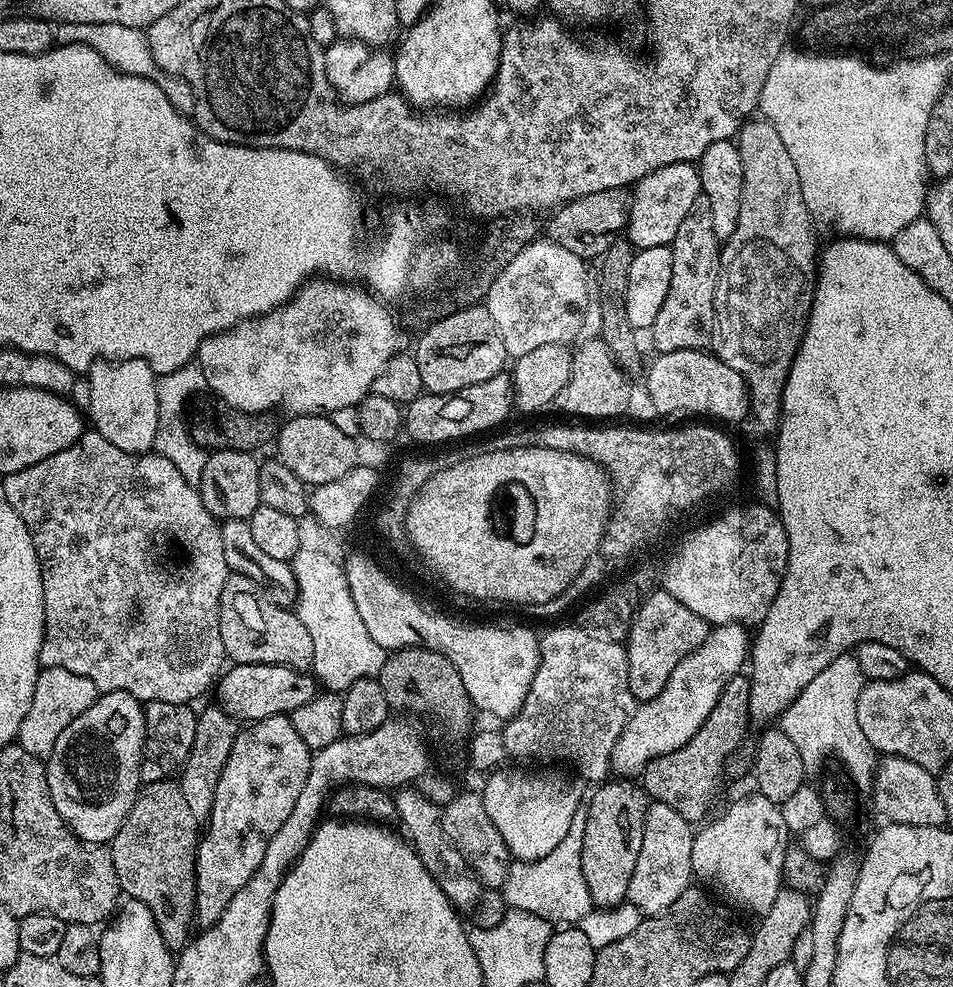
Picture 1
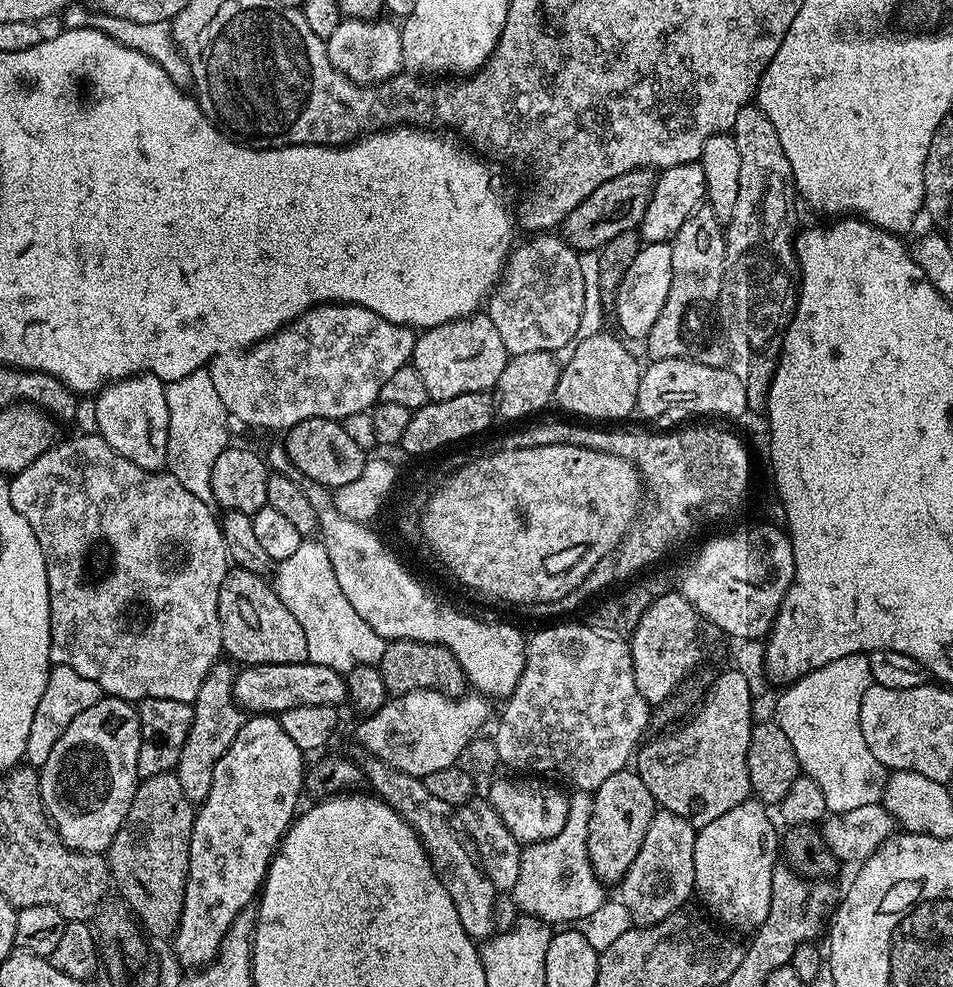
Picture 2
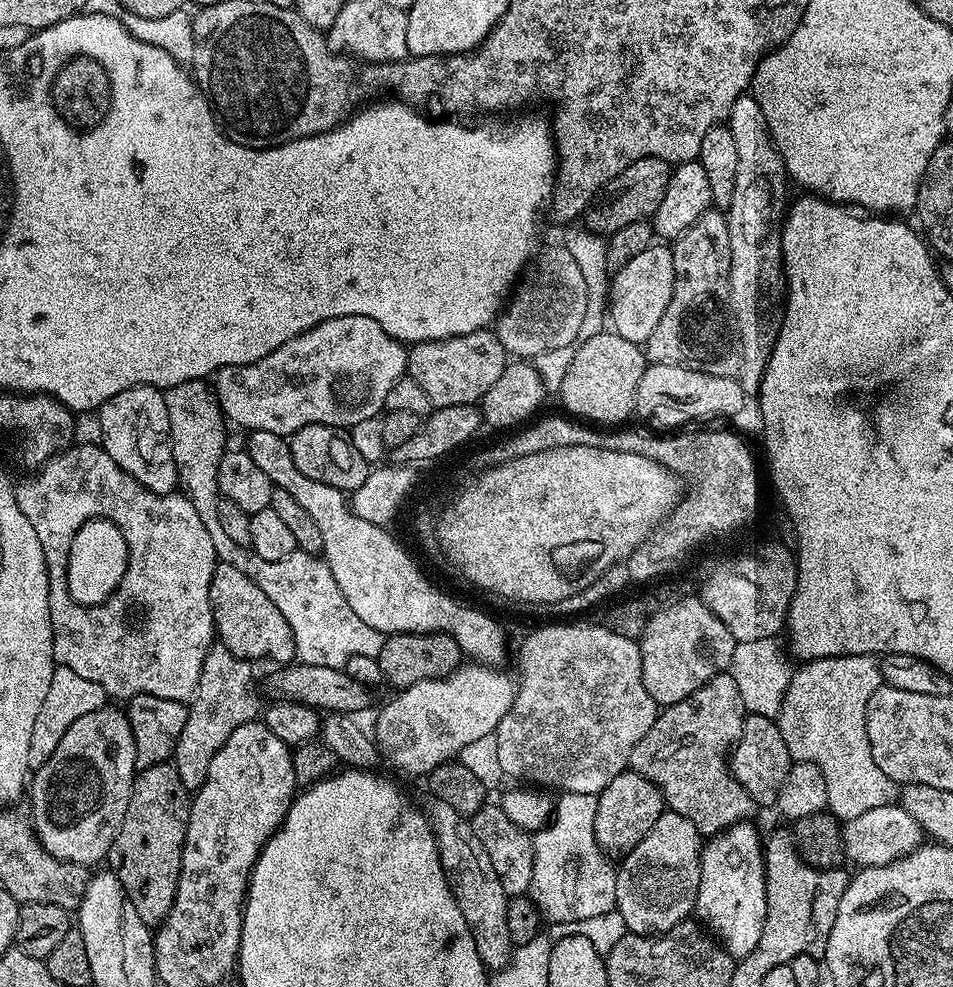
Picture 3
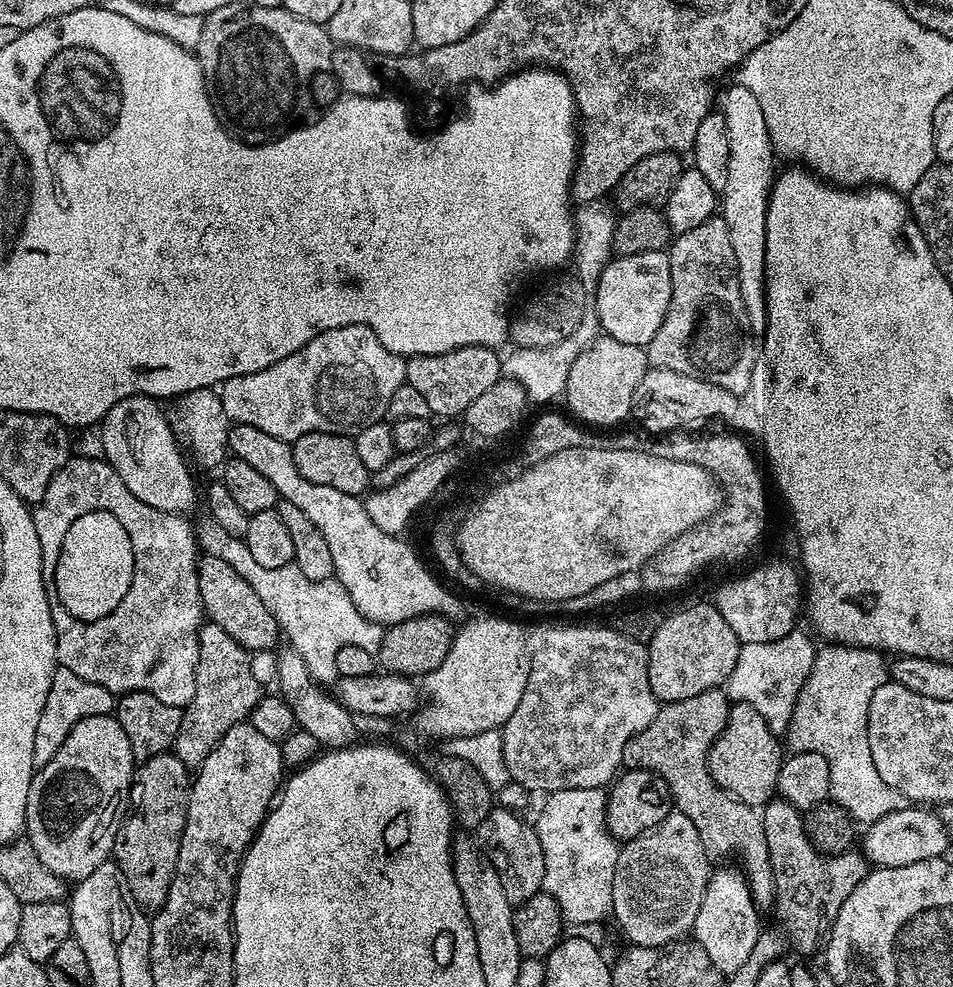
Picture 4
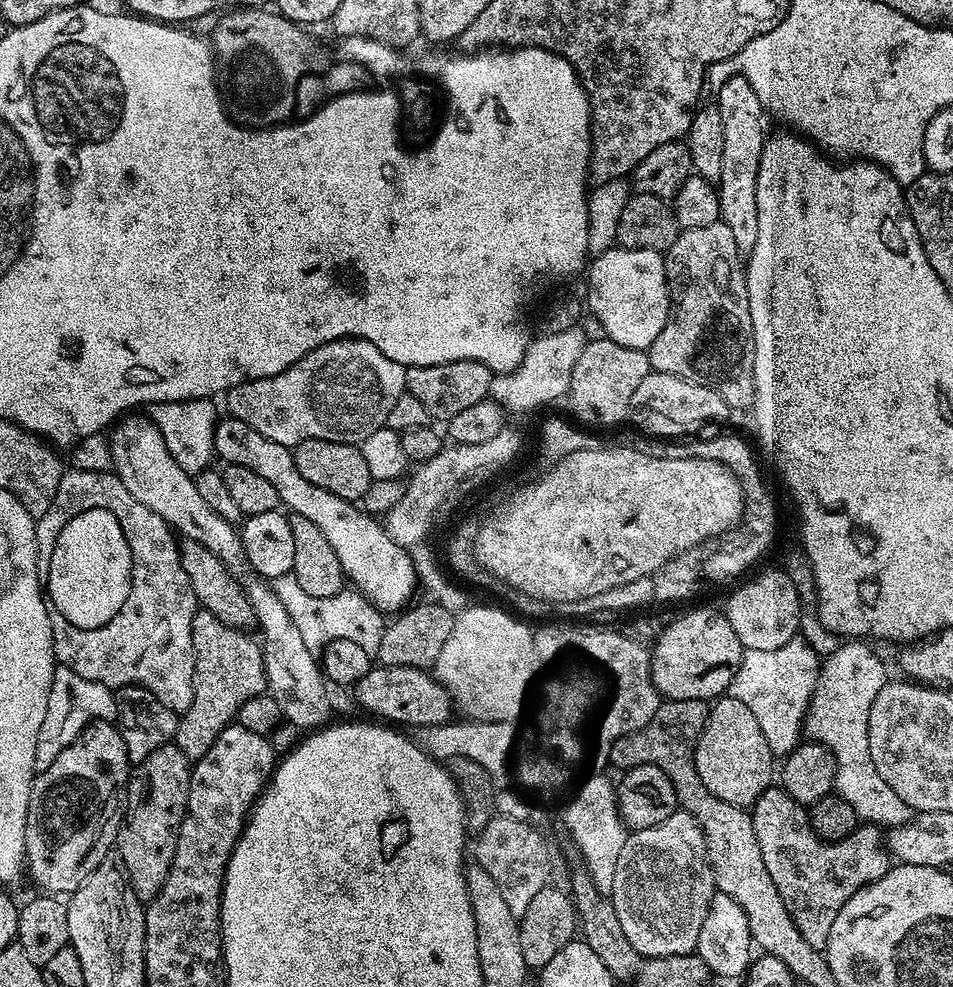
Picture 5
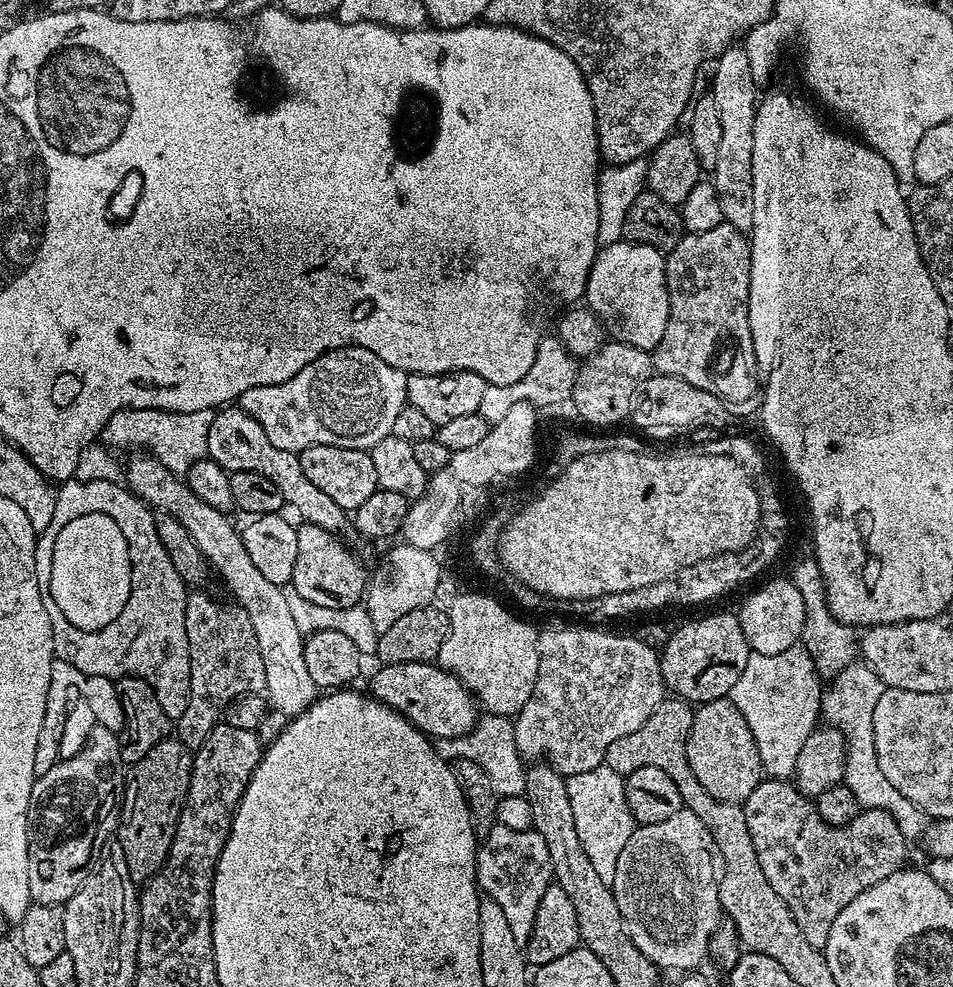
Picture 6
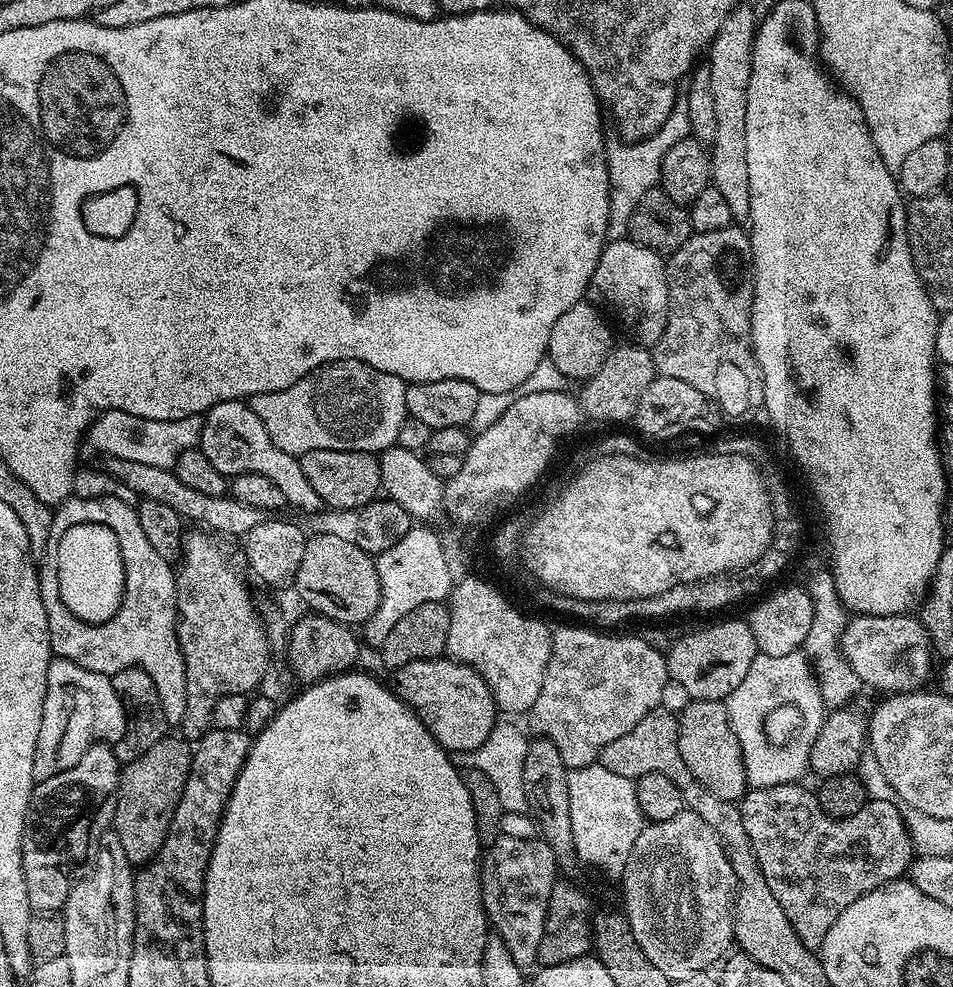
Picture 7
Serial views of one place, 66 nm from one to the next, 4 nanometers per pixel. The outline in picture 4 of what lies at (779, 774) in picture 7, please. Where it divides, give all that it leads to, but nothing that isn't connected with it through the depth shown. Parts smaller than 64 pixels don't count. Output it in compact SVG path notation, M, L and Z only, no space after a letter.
M793 630L786 638L777 638L774 642L741 644L738 662L734 662L734 670L730 670L726 681L729 701L754 706L766 718L770 730L777 734L787 730L800 687L806 682L818 651L817 645L812 645L813 637L807 631L800 631Z

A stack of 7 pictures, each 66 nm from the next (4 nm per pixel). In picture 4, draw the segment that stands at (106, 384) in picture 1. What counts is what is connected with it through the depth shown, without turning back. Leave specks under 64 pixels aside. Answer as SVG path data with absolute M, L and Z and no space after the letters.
M131 396L119 400L105 414L99 425L100 444L104 447L103 459L115 470L118 478L126 482L126 490L154 506L154 510L188 514L198 502L196 484L192 481L192 472L184 465L184 456L176 445L176 436L159 408L157 401L150 396Z

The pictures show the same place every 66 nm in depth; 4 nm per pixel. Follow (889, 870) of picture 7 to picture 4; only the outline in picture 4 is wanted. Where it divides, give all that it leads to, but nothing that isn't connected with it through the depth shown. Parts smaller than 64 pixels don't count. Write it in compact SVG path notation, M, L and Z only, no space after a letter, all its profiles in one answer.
M773 798L763 805L760 821L766 834L770 870L774 870L776 920L785 938L798 951L816 952L819 948L821 951L827 945L842 902L867 878L870 865L860 850L837 856L820 853L806 834L802 812L781 798Z

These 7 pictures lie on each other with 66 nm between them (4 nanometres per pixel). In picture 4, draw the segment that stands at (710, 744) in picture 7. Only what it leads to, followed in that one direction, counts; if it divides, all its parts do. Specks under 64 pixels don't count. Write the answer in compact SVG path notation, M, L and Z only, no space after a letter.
M733 703L722 734L708 751L708 773L717 786L726 789L735 800L759 809L777 795L776 783L785 757L781 737L770 730L766 718L762 718L754 706Z

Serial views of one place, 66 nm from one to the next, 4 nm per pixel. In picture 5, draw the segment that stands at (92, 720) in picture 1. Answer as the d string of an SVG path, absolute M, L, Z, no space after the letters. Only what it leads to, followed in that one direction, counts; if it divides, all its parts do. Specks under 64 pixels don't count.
M93 720L91 724L87 724L78 734L78 738L74 738L74 742L70 742L70 746L66 746L66 750L62 750L62 754L58 754L58 758L54 758L54 762L50 762L50 766L46 766L46 770L39 773L32 781L32 789L30 790L30 806L28 807L28 817L26 818L26 838L24 839L24 855L26 857L26 872L32 880L37 884L37 889L43 890L48 894L71 894L84 883L84 879L91 874L98 866L98 862L102 862L102 858L109 855L113 851L116 834L120 830L120 821L122 819L122 809L126 804L126 789L128 786L128 778L130 775L130 765L128 755L126 754L126 742L122 742L122 734L119 727L111 720Z

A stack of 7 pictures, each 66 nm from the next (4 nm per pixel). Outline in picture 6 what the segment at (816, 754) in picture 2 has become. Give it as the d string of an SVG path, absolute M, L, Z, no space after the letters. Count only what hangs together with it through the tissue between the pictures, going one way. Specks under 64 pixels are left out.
M863 662L850 663L839 671L830 683L832 684L829 688L827 685L821 695L821 717L829 727L841 731L847 743L845 773L848 788L858 798L861 809L880 809L891 814L905 841L921 839L928 829L930 818L887 781L881 767L878 766L877 754L874 750L874 708L886 686Z

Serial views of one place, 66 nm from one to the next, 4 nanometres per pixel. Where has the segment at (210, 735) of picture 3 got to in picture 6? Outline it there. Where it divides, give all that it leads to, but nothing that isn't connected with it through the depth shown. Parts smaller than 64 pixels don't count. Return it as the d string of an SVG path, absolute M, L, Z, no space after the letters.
M204 590L189 591L188 601L186 602L186 638L188 639L188 653L190 654L190 702L186 706L186 710L182 713L182 718L174 721L175 739L181 740L187 748L193 750L201 748L206 742L206 738L210 738L210 734L221 723L222 717L225 715L225 708L232 700L240 695L250 694L251 692L263 693L266 686L266 666L262 662L262 654L258 650L258 638L254 634L254 626L250 626L250 618L246 618L246 610L242 610L235 603L227 602L223 604L220 600L215 600L212 596L200 592Z

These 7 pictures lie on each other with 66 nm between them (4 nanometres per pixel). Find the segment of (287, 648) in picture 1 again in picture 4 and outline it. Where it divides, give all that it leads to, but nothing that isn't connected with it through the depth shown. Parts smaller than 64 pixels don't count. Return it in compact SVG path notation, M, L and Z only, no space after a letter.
M208 555L199 557L196 569L198 570L198 590L204 603L205 617L211 623L222 626L234 642L247 648L249 653L264 652L281 642L282 633L279 622L274 614L266 608L261 598L254 594L253 587L240 578L236 570L224 562L222 558L214 558Z

